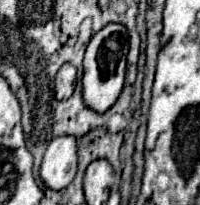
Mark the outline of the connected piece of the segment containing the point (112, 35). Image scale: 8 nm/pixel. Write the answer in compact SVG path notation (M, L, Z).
M110 22L106 24L100 32L96 32L86 48L86 56L84 56L84 76L82 76L82 96L84 96L84 102L86 106L102 112L102 110L108 110L122 86L124 86L124 74L126 74L126 54L128 54L128 30L124 24L118 24L118 22Z

